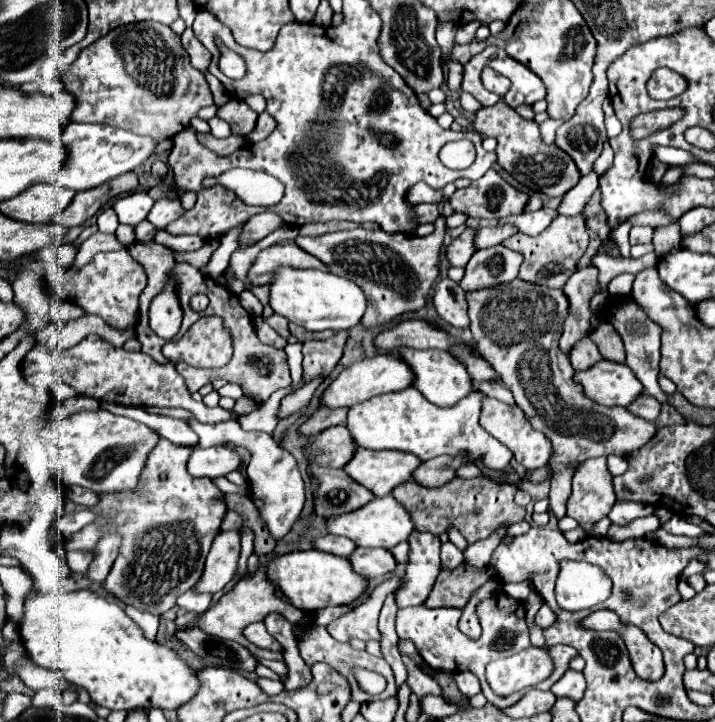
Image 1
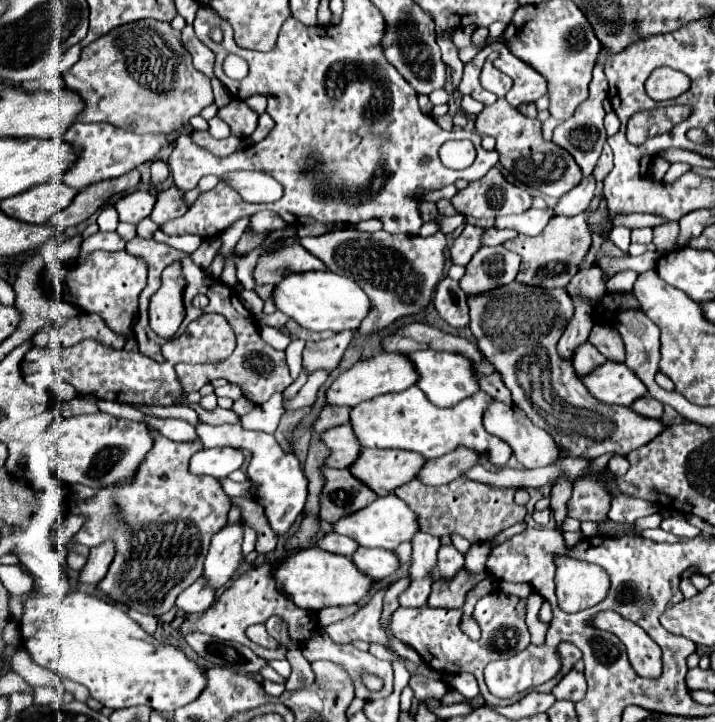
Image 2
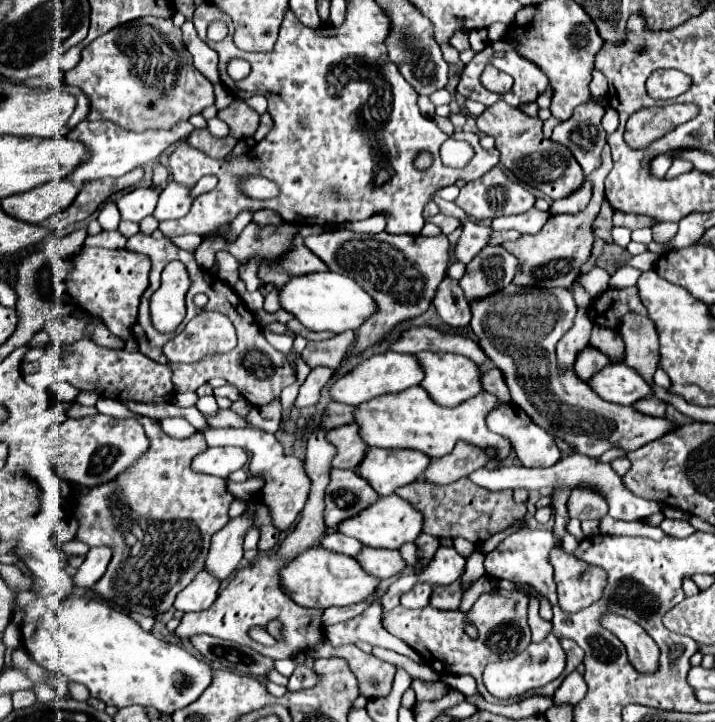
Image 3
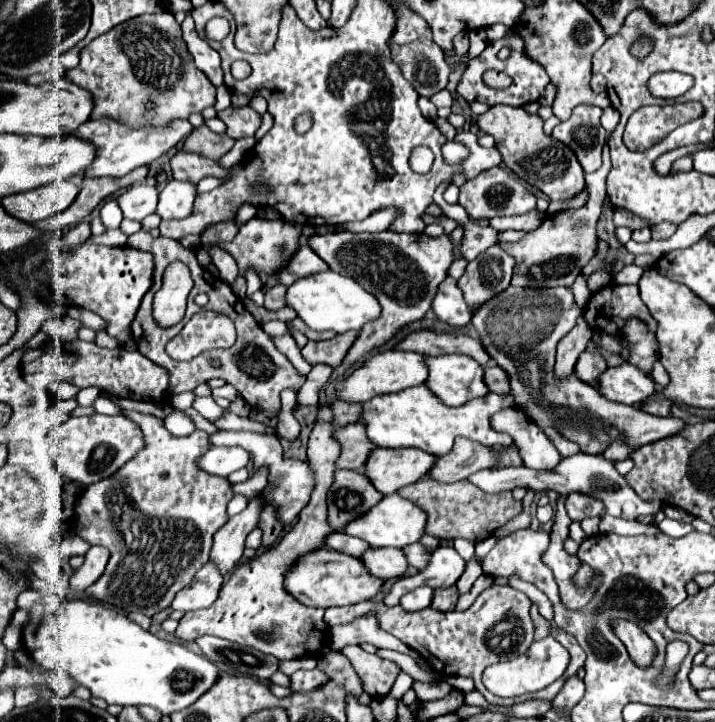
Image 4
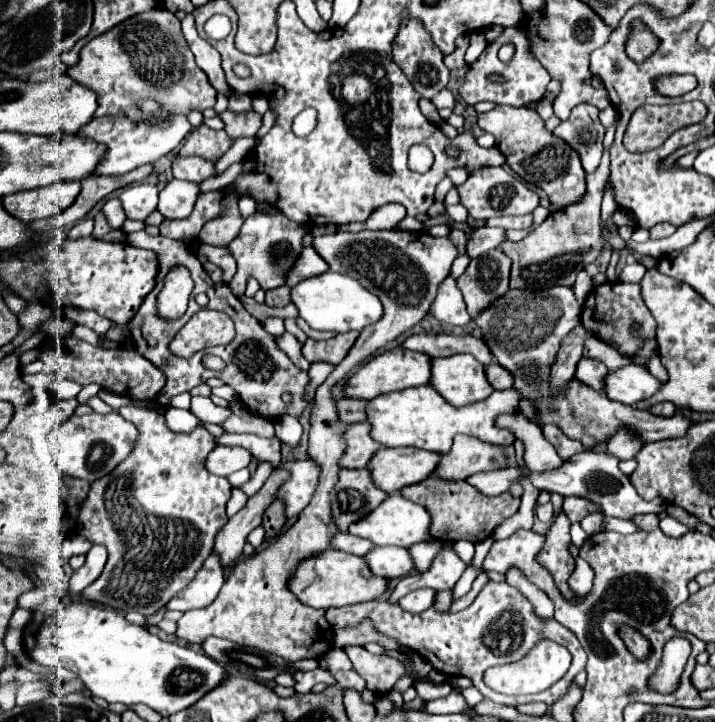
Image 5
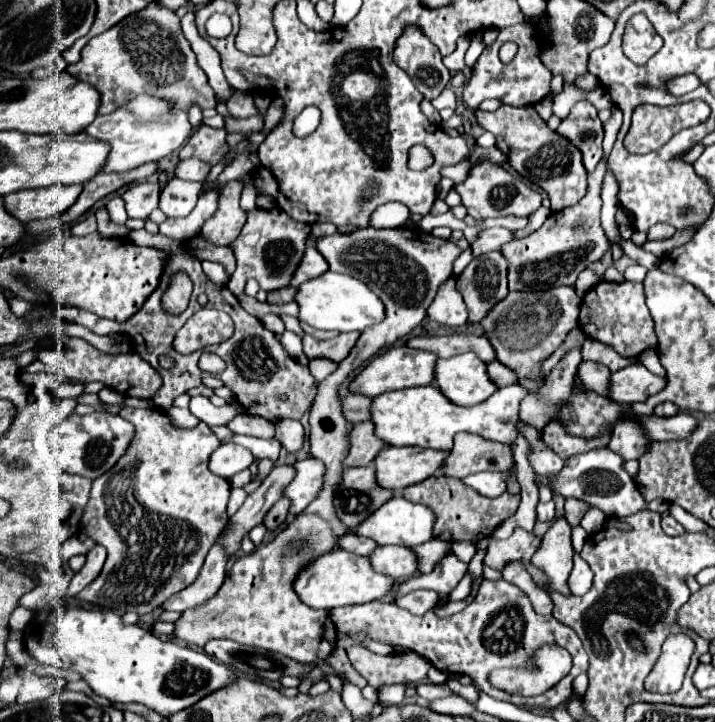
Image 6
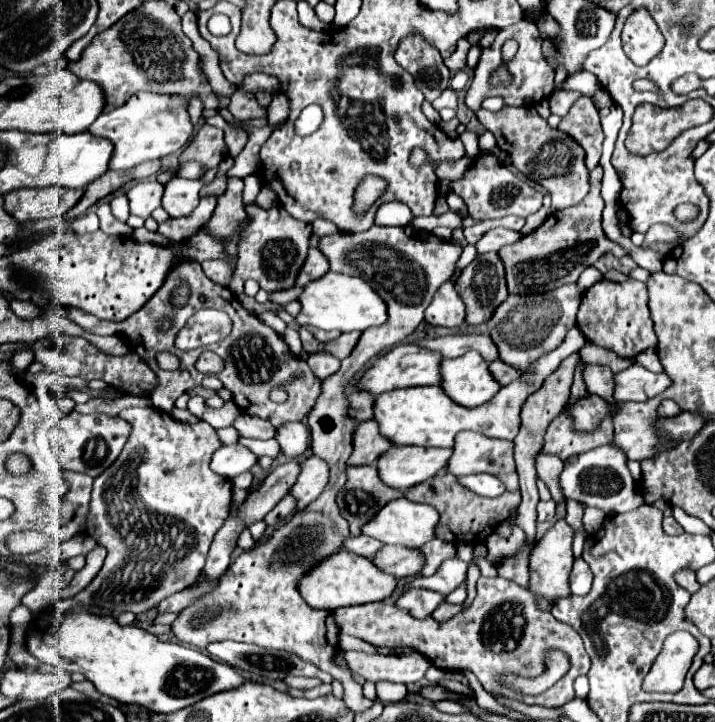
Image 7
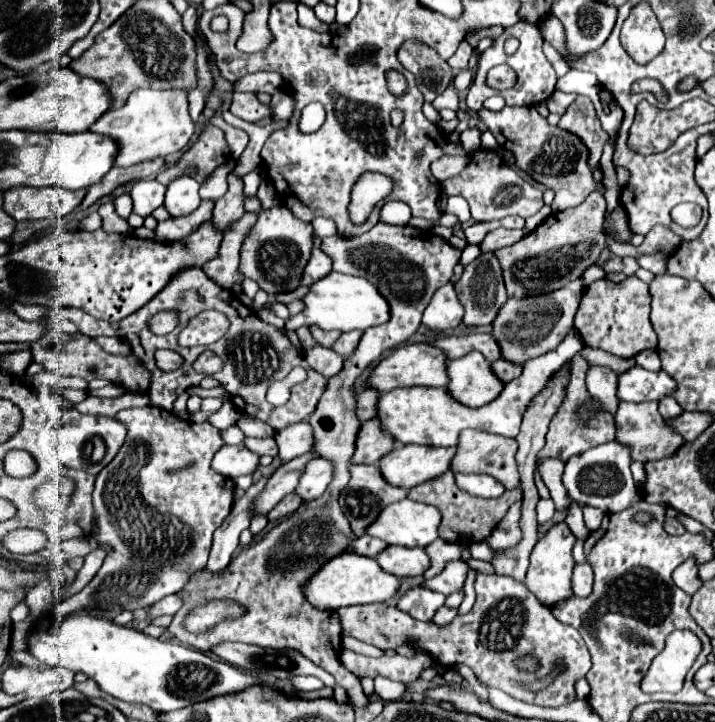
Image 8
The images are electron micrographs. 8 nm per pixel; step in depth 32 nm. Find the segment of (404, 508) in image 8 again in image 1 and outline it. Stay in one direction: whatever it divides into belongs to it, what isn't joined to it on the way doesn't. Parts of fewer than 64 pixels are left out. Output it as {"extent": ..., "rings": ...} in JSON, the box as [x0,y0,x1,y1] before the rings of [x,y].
{"extent":[326,494,414,550],"rings":[[[388,494],[384,498],[374,498],[372,502],[368,502],[366,506],[362,506],[358,510],[326,518],[326,530],[330,534],[350,538],[356,546],[370,546],[370,548],[386,548],[386,550],[390,550],[398,542],[406,540],[408,534],[414,530],[414,526],[410,522],[410,516],[404,510],[404,506],[400,502],[396,502],[392,494]]]}

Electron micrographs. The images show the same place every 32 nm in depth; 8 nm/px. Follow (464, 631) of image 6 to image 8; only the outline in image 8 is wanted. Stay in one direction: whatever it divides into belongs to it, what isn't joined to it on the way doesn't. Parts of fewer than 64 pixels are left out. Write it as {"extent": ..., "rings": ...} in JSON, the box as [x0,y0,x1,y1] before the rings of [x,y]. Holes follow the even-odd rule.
{"extent":[338,574,590,706],"rings":[[[478,574],[476,580],[476,602],[468,614],[456,616],[450,624],[438,626],[436,622],[420,622],[408,616],[406,612],[398,610],[390,604],[364,604],[364,606],[348,606],[340,608],[338,616],[344,628],[344,634],[354,636],[362,642],[368,642],[380,650],[394,650],[408,642],[416,642],[422,652],[426,652],[438,666],[454,668],[464,664],[474,670],[480,682],[490,688],[498,688],[512,698],[524,700],[528,704],[538,706],[564,706],[576,698],[574,682],[580,676],[586,676],[590,670],[590,656],[582,636],[568,624],[558,622],[548,608],[544,608],[536,596],[514,578],[506,576],[484,576]],[[518,642],[532,642],[528,644],[530,650],[554,650],[554,656],[562,658],[566,670],[562,676],[556,678],[552,688],[544,692],[520,692],[516,688],[516,668],[506,670],[506,654],[516,654]]]}

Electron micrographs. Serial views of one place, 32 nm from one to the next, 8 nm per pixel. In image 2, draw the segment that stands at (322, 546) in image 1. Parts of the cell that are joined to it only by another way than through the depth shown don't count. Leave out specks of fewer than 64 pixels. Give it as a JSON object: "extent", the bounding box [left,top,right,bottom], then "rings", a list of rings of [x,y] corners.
{"extent":[316,534,358,556],"rings":[[[326,534],[316,542],[316,546],[326,552],[340,554],[340,556],[352,556],[358,548],[358,544],[354,540],[350,540],[348,536],[340,536],[340,534]]]}

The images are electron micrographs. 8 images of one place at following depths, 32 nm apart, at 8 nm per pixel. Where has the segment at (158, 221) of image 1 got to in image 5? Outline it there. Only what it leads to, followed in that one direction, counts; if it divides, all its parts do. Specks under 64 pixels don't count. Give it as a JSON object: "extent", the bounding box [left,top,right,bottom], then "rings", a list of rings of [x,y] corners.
{"extent":[158,180,198,218],"rings":[[[170,180],[160,192],[158,212],[164,218],[186,218],[190,216],[198,196],[198,184],[184,180]]]}

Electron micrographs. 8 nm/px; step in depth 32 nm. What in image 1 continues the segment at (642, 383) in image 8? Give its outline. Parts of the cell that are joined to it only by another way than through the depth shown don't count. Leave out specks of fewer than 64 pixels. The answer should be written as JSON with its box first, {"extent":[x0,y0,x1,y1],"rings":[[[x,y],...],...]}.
{"extent":[574,360,644,406],"rings":[[[600,360],[588,370],[576,372],[574,382],[582,386],[590,400],[602,406],[628,406],[644,392],[644,386],[626,364],[610,360]]]}

